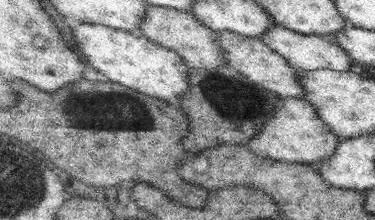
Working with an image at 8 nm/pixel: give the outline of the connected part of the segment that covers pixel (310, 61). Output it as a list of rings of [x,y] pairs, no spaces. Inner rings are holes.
[[[279,24],[274,25],[261,40],[297,70],[351,71],[355,63],[348,51],[331,38],[297,33]]]

